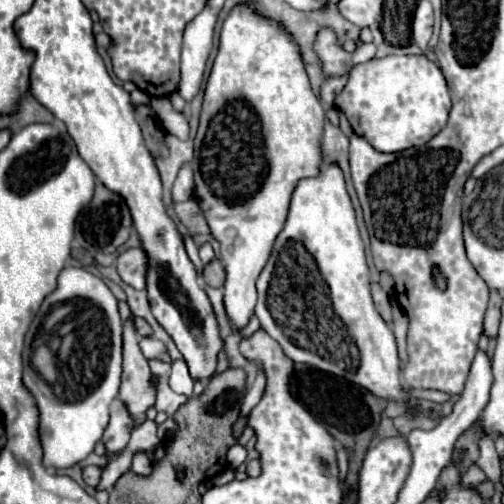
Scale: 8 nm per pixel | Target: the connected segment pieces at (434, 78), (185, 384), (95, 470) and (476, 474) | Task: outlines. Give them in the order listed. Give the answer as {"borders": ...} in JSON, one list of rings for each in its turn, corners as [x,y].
{"borders":[[[[390,55],[384,59],[370,59],[366,63],[356,65],[348,75],[346,87],[336,97],[336,107],[344,111],[354,133],[372,143],[376,151],[396,153],[408,147],[420,147],[440,129],[444,129],[450,113],[450,93],[440,67],[426,55]]],[[[172,361],[172,375],[170,375],[170,389],[176,393],[184,393],[187,397],[193,397],[195,381],[188,373],[188,367],[184,361]]],[[[98,465],[86,467],[84,469],[84,483],[90,485],[90,487],[98,487],[100,477],[102,477],[102,471],[104,471],[104,467],[98,467]]],[[[472,465],[468,471],[464,471],[464,475],[462,475],[462,479],[460,479],[460,487],[472,489],[472,487],[476,487],[478,483],[482,483],[482,481],[486,479],[487,477],[480,467]]]]}

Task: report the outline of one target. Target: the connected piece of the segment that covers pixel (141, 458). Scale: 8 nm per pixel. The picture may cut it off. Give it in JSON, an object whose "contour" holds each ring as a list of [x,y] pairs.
{"contour":[[[136,453],[134,459],[132,459],[132,467],[130,467],[136,475],[140,477],[148,477],[152,473],[152,465],[148,461],[148,455],[146,453]]]}

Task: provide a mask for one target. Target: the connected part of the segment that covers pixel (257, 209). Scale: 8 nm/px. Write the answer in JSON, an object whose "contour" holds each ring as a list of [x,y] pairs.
{"contour":[[[236,3],[222,23],[218,55],[206,83],[200,127],[194,139],[194,181],[198,205],[204,211],[212,235],[222,245],[222,263],[226,267],[224,307],[230,327],[236,333],[246,327],[254,315],[256,279],[268,261],[276,235],[284,227],[296,181],[318,175],[322,163],[322,123],[324,109],[312,93],[296,39],[284,31],[278,21],[258,13],[252,3]]]}

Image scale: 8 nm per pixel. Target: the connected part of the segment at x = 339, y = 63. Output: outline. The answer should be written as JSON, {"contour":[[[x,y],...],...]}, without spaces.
{"contour":[[[320,31],[320,35],[316,37],[316,53],[324,63],[326,75],[342,75],[352,69],[352,55],[338,45],[332,31]]]}

